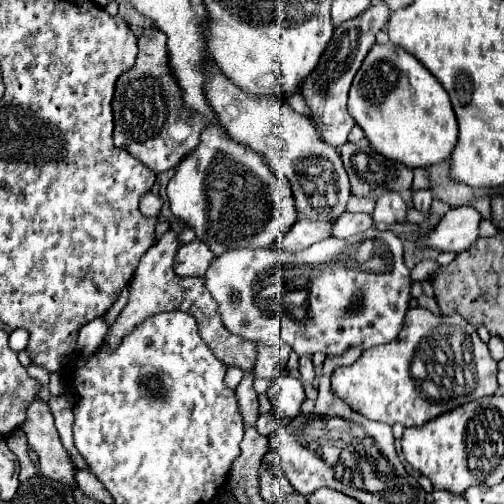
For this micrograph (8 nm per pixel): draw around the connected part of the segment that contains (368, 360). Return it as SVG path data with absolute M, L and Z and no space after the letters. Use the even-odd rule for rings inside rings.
M410 308L398 342L368 348L352 366L340 366L332 376L332 390L356 412L370 420L396 424L424 424L460 404L496 392L498 362L478 338L476 328L462 316L440 316L424 308Z

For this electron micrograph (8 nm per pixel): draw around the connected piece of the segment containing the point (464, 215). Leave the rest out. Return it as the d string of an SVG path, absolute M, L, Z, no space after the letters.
M456 206L446 212L440 224L430 234L426 234L420 244L434 246L442 252L460 254L480 238L480 222L482 216L474 206Z

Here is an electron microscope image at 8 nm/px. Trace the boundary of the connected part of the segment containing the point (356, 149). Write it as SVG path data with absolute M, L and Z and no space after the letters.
M364 138L356 144L352 142L346 142L342 148L340 148L340 156L344 160L344 168L346 172L350 174L350 182L352 182L352 192L356 196L364 196L364 198L378 198L380 194L384 192L400 192L408 206L412 206L412 170L406 168L404 164L398 164L398 162L392 162L388 158L384 158L382 154L378 154L376 150L370 148L370 142Z

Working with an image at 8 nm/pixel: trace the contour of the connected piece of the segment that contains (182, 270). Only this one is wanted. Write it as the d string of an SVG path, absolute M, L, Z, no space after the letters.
M192 240L190 244L180 246L174 262L174 270L178 276L204 276L208 264L212 264L214 256L210 248L202 240Z

